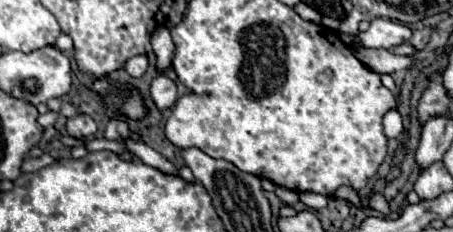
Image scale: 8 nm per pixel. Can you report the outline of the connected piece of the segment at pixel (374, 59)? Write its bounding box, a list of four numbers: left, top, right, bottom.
[353,46,413,74]

